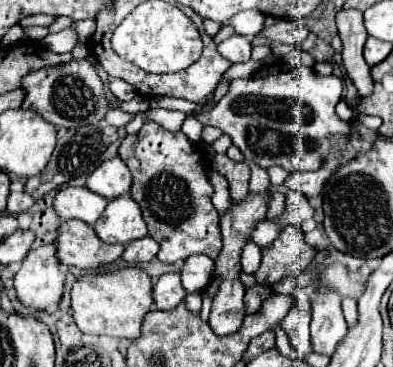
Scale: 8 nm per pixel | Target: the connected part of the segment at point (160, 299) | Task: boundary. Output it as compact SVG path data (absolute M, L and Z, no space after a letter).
M165 273L153 285L153 301L157 309L175 309L185 299L185 289L181 287L179 273Z

